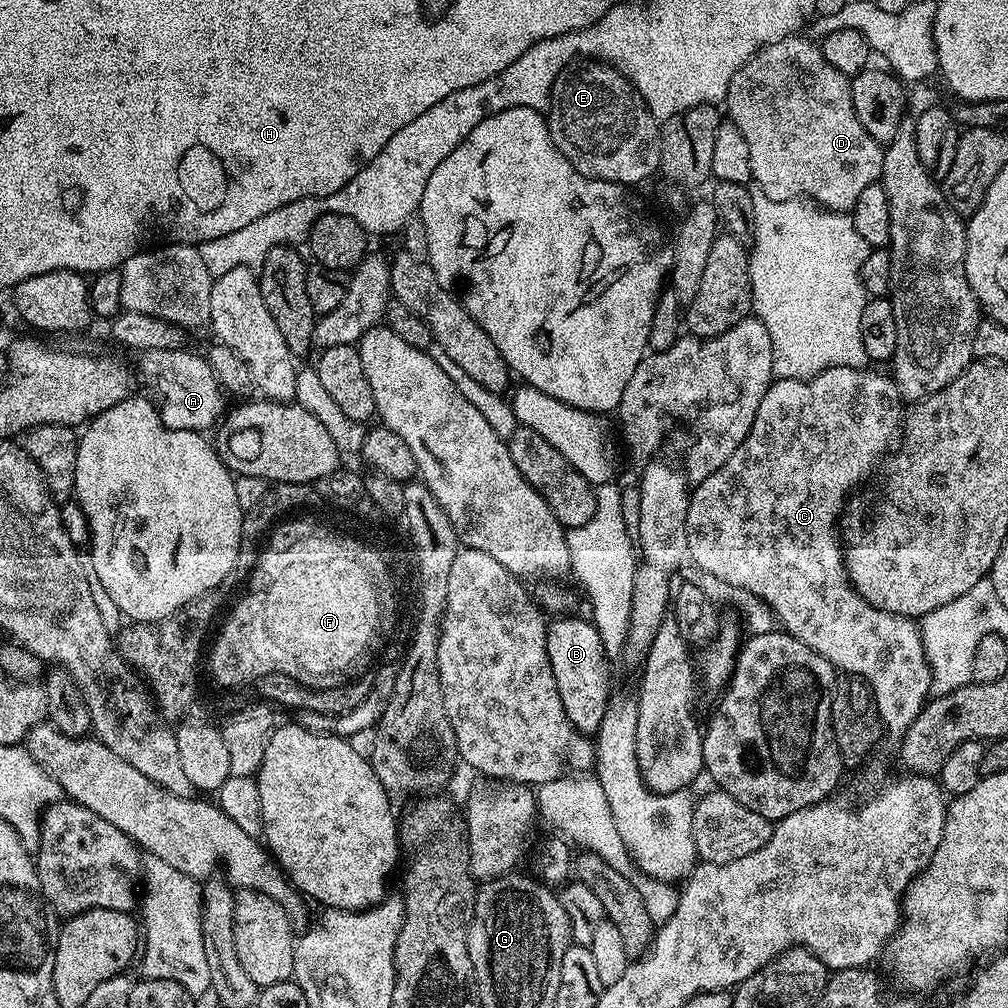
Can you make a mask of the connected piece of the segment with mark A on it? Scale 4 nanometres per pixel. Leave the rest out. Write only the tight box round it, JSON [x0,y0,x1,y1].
[134,348,226,433]

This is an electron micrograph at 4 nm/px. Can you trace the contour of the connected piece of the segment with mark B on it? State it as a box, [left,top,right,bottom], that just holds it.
[546,614,613,733]

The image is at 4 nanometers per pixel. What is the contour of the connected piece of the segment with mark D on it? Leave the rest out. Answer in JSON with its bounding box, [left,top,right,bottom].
[726,35,884,214]

